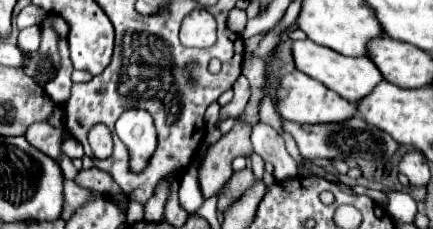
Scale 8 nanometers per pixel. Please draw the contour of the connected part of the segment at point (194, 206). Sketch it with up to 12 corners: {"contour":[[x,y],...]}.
{"contour":[[198,167],[182,175],[178,198],[182,210],[194,212],[204,198],[198,186]]}

